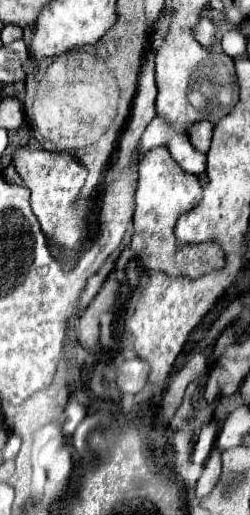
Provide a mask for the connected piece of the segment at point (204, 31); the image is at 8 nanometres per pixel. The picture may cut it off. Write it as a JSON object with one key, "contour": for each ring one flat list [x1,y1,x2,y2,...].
{"contour":[[208,18,201,19,199,24,193,28,193,35,197,36,197,41,206,49,210,49,212,44,215,44,217,40,215,34,217,34,217,28]]}

